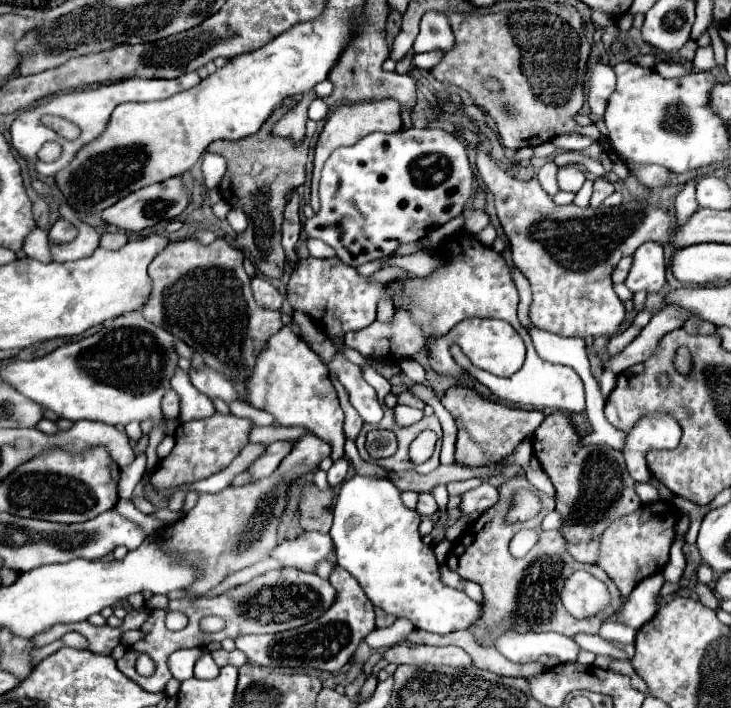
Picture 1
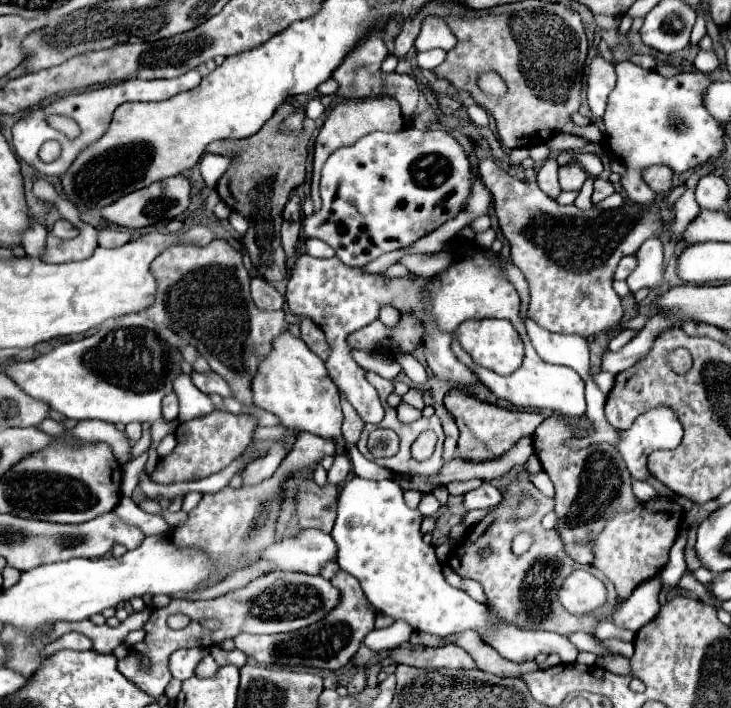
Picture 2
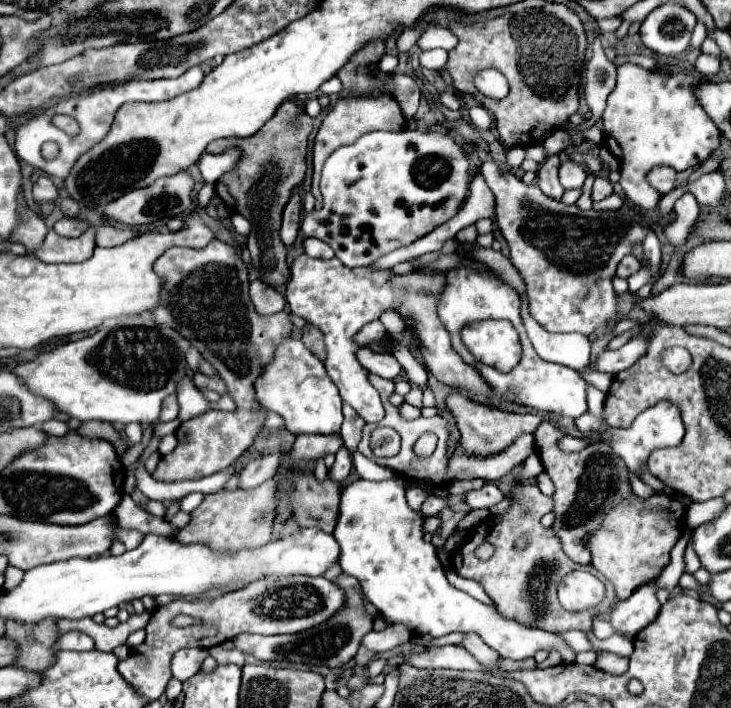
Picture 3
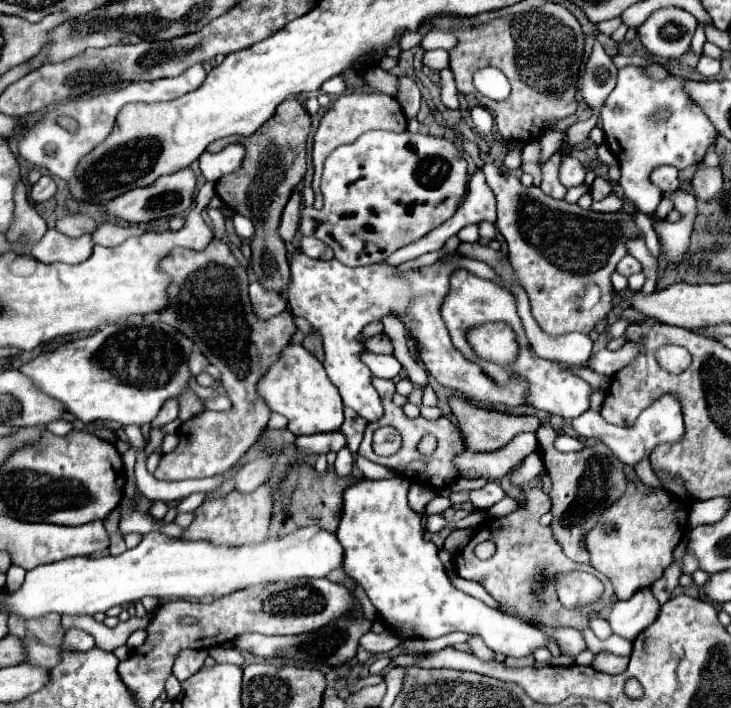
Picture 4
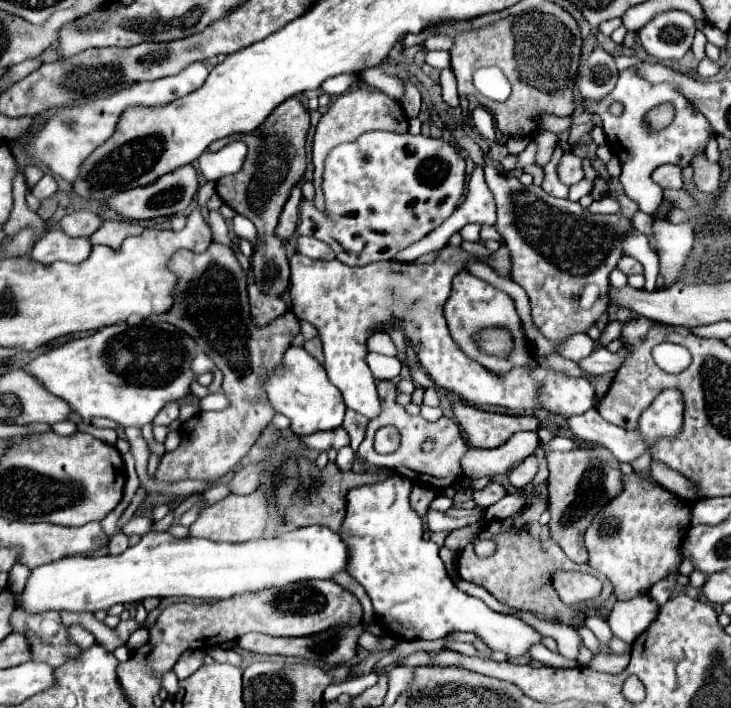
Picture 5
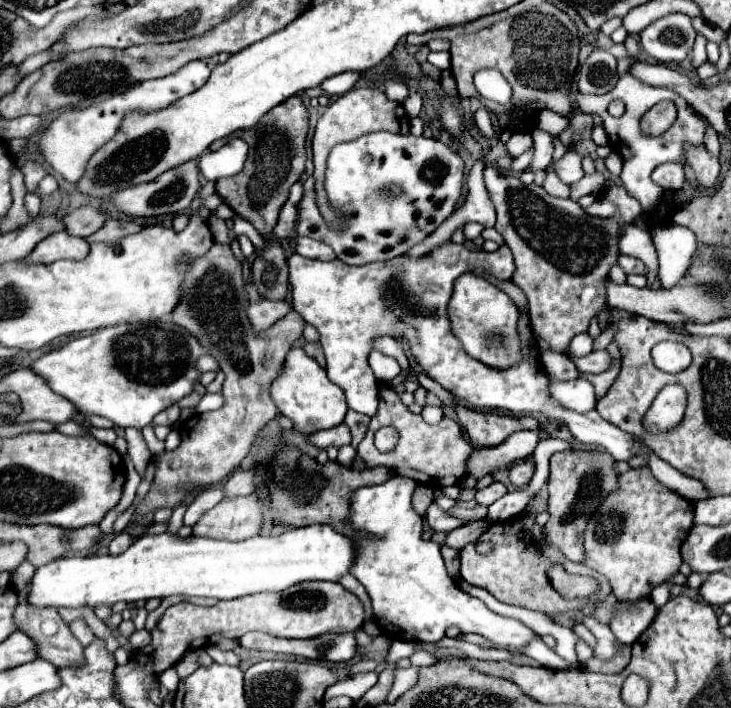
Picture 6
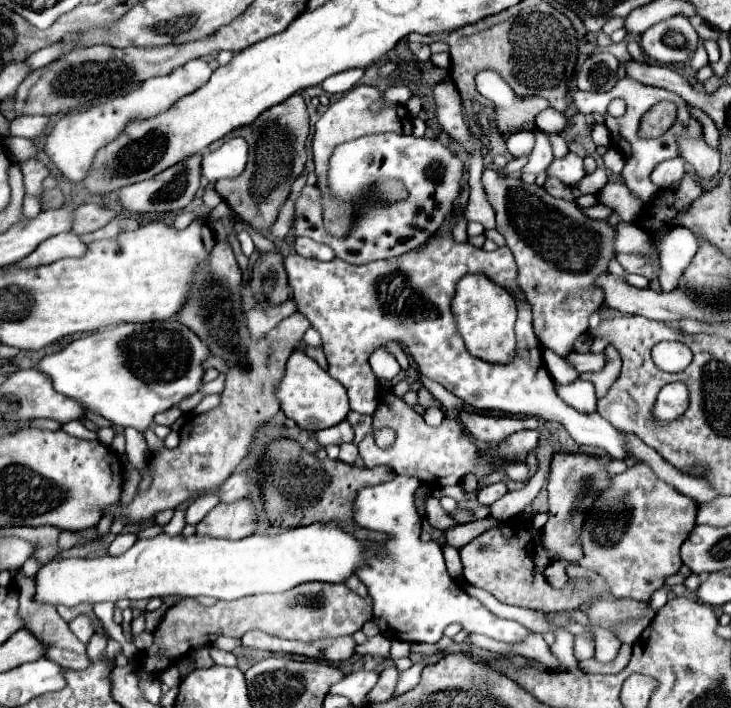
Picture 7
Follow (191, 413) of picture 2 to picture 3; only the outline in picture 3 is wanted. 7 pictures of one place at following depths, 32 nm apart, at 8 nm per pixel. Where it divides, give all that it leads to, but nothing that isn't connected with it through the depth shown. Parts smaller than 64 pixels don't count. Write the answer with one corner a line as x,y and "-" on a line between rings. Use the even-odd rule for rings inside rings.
190,376
182,380
182,384
178,384
178,402
180,402
180,414
178,414
180,422
212,410
210,400
206,400
206,396
192,384

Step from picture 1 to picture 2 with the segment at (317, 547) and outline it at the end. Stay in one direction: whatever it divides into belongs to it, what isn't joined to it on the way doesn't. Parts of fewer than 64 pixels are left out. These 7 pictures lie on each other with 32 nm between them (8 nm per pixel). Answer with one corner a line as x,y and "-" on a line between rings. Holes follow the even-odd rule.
304,530
294,538
284,538
262,554
264,560
274,562
274,570
304,574
318,574
334,556
336,544
332,536
320,530

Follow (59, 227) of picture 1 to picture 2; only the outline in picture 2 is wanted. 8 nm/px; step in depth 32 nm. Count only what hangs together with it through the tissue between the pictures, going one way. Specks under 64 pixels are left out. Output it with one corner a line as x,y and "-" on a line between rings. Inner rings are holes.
58,220
52,230
50,230
54,236
58,236
60,240
70,240
70,238
76,238
78,236
78,228
72,226
68,220

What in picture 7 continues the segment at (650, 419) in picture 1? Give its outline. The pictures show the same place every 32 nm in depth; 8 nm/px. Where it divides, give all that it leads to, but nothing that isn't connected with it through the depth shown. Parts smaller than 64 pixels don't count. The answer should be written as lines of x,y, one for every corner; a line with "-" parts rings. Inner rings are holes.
450,234
428,244
422,252
406,252
398,258
368,262
362,266
346,264
340,258
322,262
298,254
286,256
284,264
296,308
320,332
322,348
328,358
328,374
346,388
354,412
376,412
378,382
376,376
372,376
368,356
384,340
396,340
408,346
418,364
420,376
442,384
468,406
476,410
504,410
510,414
534,414
546,420
556,420
566,426
578,444
598,446
614,460
628,458
628,448
620,430
602,420
598,412
584,416
556,396
554,380
542,366
540,342
532,330
530,304
516,284
516,262
508,246
486,252
468,242
458,244
-
464,274
486,274
498,286
508,286
518,292
518,356
514,362
496,366
466,352
450,312
454,286
-
682,382
666,384
654,404
654,420
660,424
668,424
670,420
676,420
682,416
688,408
688,390

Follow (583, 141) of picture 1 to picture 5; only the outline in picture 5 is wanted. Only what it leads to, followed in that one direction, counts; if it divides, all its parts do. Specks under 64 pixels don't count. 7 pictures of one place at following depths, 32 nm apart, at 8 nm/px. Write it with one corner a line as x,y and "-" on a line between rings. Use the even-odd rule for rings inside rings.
538,130
538,134
534,136
534,142
538,144
536,164
538,164
538,166
544,166
544,164
550,160
550,156
552,156
554,148
560,144
560,136
558,136
558,134
554,134
554,132

